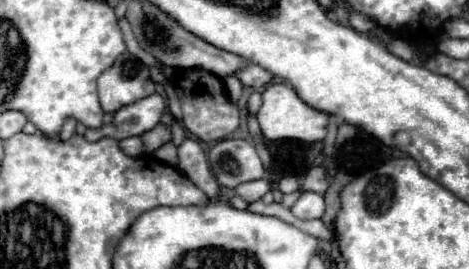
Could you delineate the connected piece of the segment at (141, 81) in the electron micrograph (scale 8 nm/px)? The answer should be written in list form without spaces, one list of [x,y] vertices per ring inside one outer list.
[[[123,53],[113,67],[97,79],[97,91],[103,111],[115,113],[125,105],[155,93],[155,83],[149,79],[149,67],[145,63],[131,53]]]

